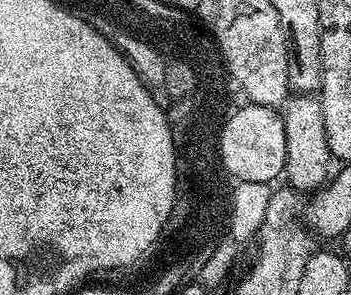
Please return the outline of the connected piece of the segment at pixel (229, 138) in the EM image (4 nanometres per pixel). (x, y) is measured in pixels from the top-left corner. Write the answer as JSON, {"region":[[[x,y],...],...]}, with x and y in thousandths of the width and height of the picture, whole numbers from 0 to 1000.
{"region":[[[709,349],[695,369],[675,369],[650,397],[632,434],[624,471],[624,522],[647,593],[670,614],[729,617],[778,627],[781,607],[801,600],[815,576],[815,471],[809,468],[809,414],[795,369]]]}

